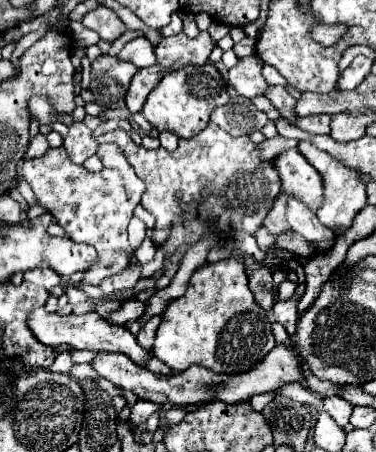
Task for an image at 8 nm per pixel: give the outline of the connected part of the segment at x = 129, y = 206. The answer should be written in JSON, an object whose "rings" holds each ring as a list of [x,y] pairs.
{"rings":[[[50,147],[44,157],[26,159],[22,165],[24,181],[32,187],[38,203],[44,205],[66,231],[66,237],[70,237],[74,243],[90,243],[96,247],[100,261],[84,273],[84,279],[90,285],[98,285],[102,279],[128,267],[132,247],[128,243],[126,227],[144,193],[142,179],[134,173],[118,147],[100,147],[100,159],[104,169],[100,173],[90,173],[82,165],[72,163],[64,147]]]}

